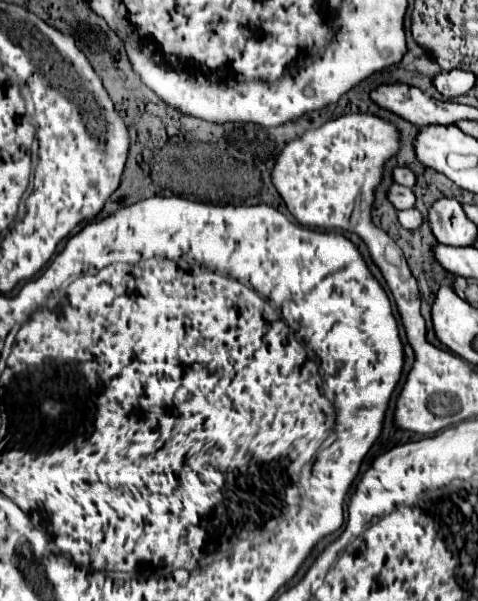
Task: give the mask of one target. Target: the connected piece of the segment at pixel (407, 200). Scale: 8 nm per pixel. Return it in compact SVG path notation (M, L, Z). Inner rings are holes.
M392 184L392 186L388 188L388 200L392 202L392 206L394 206L396 210L414 208L414 202L416 202L412 190L410 190L410 188L404 188L404 186L400 186L400 184Z

